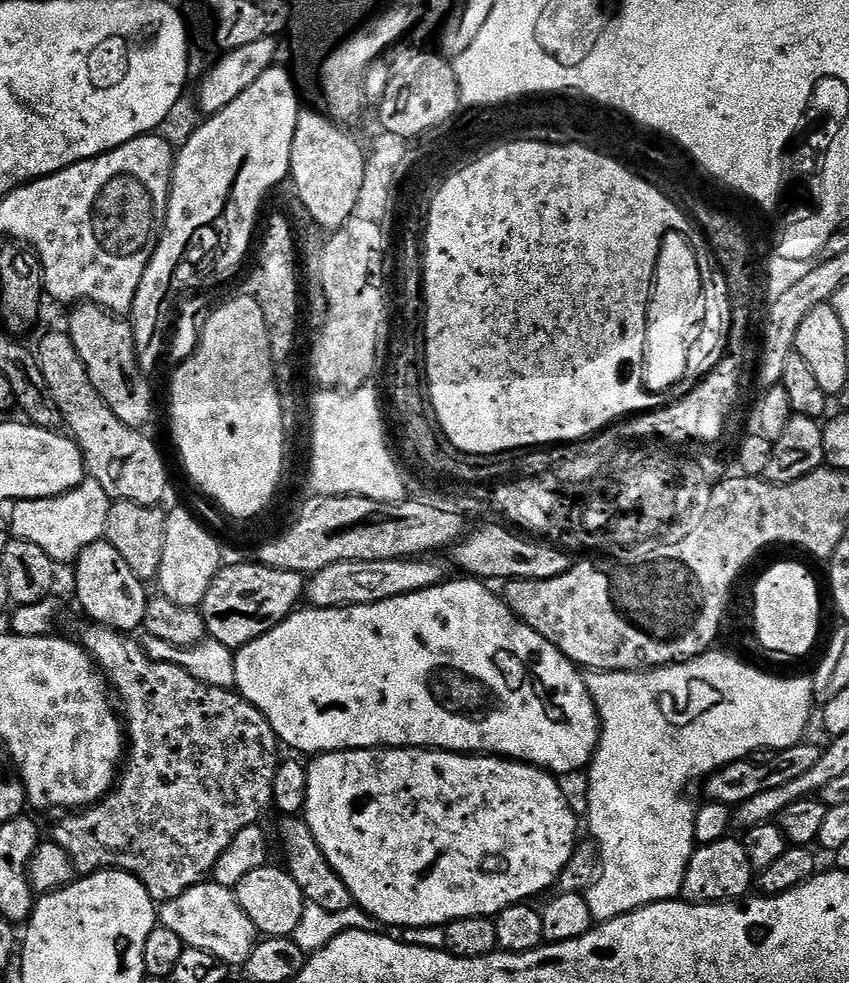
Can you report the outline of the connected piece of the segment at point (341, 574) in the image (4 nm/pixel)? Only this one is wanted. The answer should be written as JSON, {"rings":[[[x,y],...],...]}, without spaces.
{"rings":[[[405,558],[403,560],[347,560],[334,562],[315,573],[306,584],[306,600],[317,608],[353,608],[356,604],[373,604],[411,592],[421,592],[443,584],[444,568],[436,558]]]}

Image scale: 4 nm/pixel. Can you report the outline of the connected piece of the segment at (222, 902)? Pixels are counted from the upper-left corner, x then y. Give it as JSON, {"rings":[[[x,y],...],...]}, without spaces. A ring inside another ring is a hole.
{"rings":[[[215,882],[195,884],[177,900],[163,901],[158,908],[158,920],[163,927],[174,930],[187,947],[206,950],[229,966],[243,966],[258,942],[254,922],[238,906],[235,891]]]}

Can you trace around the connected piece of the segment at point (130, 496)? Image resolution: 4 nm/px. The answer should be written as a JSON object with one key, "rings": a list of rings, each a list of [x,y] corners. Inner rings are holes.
{"rings":[[[67,331],[52,332],[40,340],[38,347],[42,374],[54,398],[61,421],[68,424],[70,433],[84,454],[87,475],[109,495],[111,501],[138,502],[142,506],[156,506],[168,492],[168,468],[156,444],[138,428],[126,426],[107,408],[83,366]]]}

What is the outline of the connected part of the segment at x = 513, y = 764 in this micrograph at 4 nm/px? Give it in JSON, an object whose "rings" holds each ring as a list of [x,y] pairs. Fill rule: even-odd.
{"rings":[[[353,748],[342,752],[326,752],[315,757],[316,760],[311,765],[307,765],[306,774],[306,802],[302,819],[308,824],[321,848],[322,854],[328,860],[330,866],[337,872],[338,878],[349,888],[349,894],[352,895],[355,907],[361,908],[364,913],[371,916],[377,925],[389,924],[392,928],[432,928],[449,924],[451,920],[458,918],[474,918],[475,916],[486,916],[495,918],[499,912],[506,910],[515,904],[522,904],[531,901],[531,896],[536,896],[539,892],[544,892],[548,887],[559,879],[560,872],[568,864],[569,858],[575,852],[578,846],[576,840],[576,812],[568,805],[568,800],[564,797],[564,792],[560,789],[561,781],[553,773],[536,768],[533,764],[523,764],[520,760],[510,760],[503,756],[485,756],[483,754],[465,754],[462,752],[441,752],[431,748]]]}

